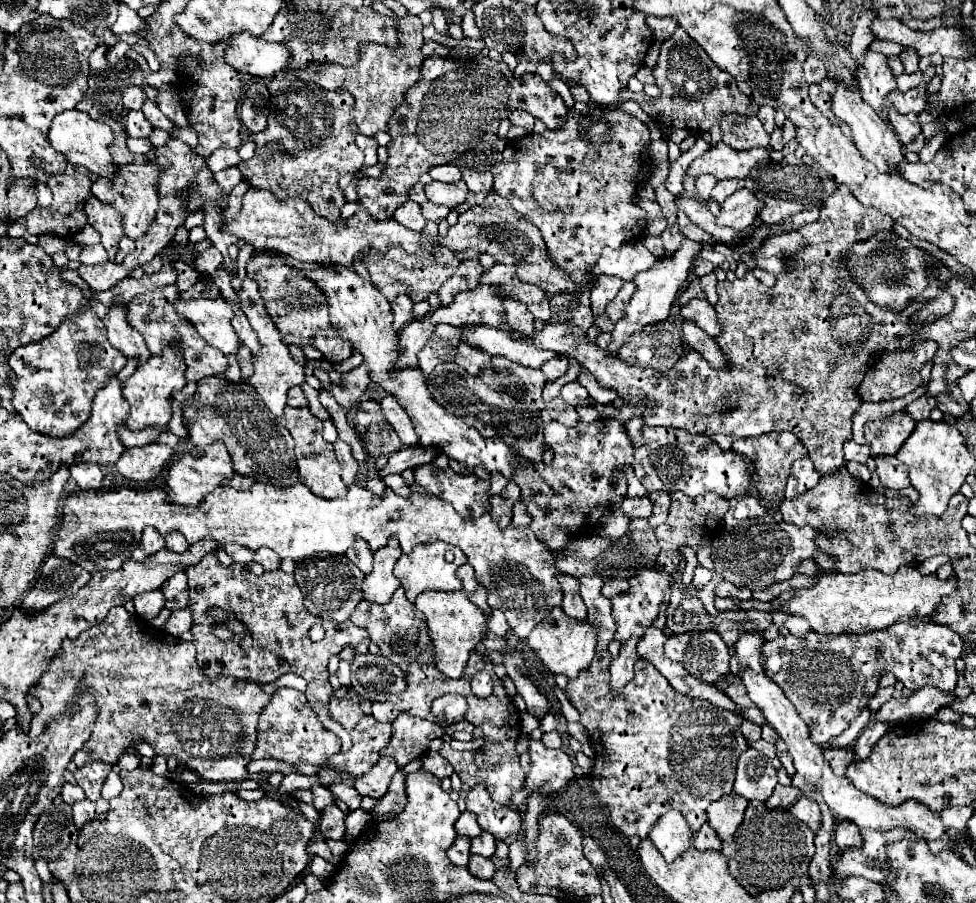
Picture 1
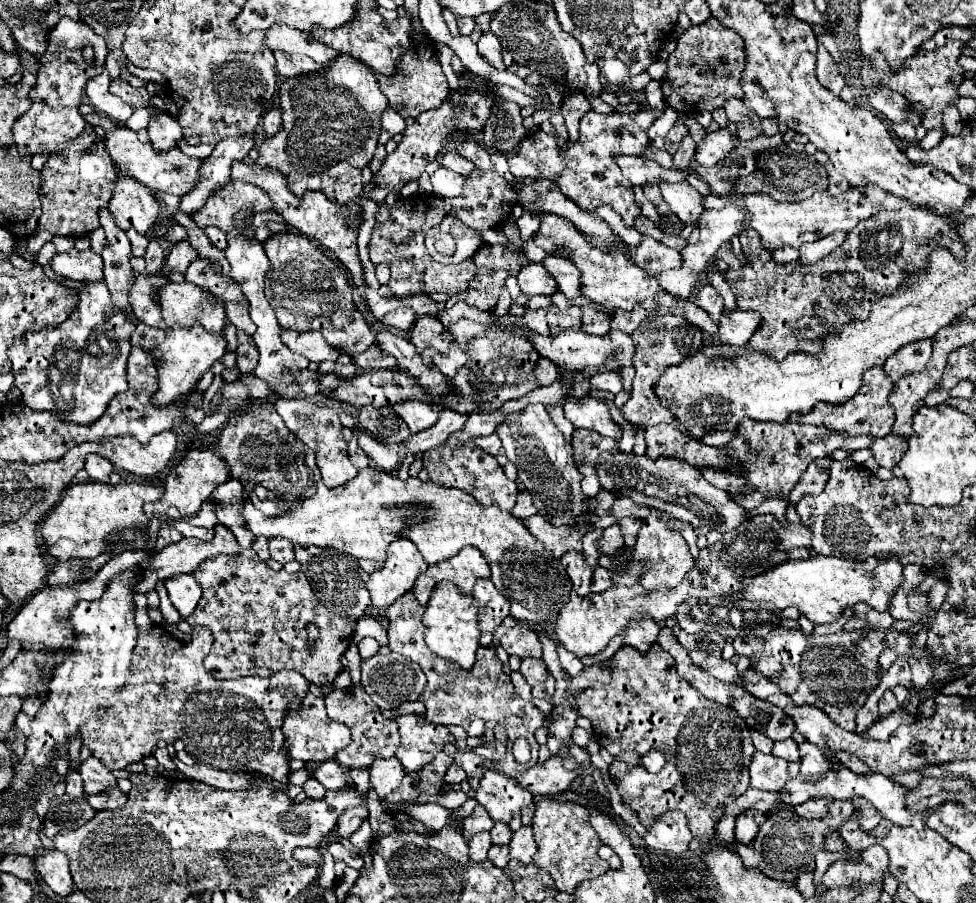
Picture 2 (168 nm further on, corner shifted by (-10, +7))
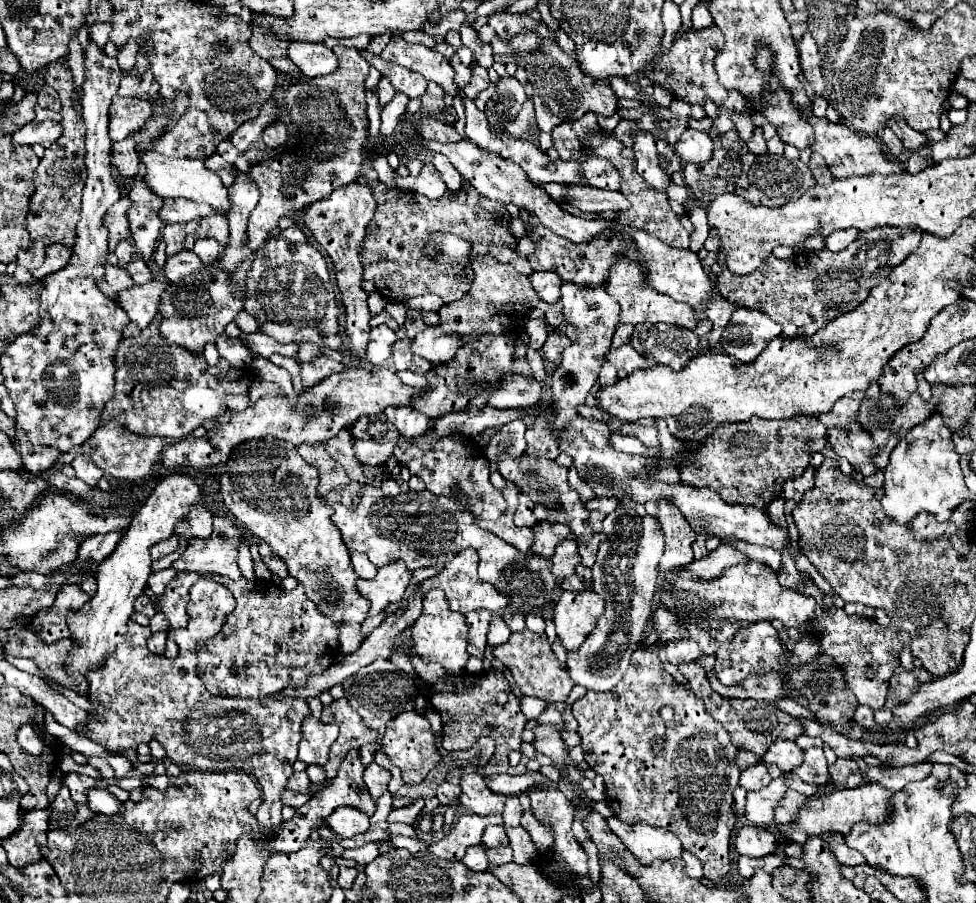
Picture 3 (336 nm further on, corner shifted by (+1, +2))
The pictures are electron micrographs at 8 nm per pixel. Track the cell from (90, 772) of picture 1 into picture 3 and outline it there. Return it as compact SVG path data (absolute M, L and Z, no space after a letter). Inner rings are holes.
M68 773L64 783L70 789L70 795L76 803L86 803L86 791L96 787L96 779L86 775L76 775L76 773Z

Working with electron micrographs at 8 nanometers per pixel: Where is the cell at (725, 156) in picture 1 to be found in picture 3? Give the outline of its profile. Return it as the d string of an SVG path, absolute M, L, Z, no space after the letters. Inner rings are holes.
M690 127L684 129L684 133L674 145L674 151L680 155L684 163L704 163L712 157L712 149L714 149L714 143L708 137L708 133L696 131Z

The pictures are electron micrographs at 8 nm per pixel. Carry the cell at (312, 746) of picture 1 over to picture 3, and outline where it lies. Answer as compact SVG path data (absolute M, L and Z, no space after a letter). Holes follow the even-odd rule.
M306 717L302 725L302 741L298 759L306 765L324 765L328 761L328 749L338 739L338 725L322 723L316 717Z

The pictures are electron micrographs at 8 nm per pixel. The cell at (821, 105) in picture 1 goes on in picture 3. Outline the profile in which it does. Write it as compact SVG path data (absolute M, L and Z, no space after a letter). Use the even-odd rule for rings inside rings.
M808 31L798 43L798 53L800 53L800 65L804 71L804 77L810 81L816 95L824 97L826 85L824 85L824 75L822 75L822 55L818 53L818 45Z

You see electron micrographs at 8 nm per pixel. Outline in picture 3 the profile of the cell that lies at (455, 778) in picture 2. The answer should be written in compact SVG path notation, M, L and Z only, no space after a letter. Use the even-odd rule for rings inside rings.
M444 781L440 787L438 787L438 799L440 799L440 805L458 805L458 799L460 799L460 785L452 785L448 781Z

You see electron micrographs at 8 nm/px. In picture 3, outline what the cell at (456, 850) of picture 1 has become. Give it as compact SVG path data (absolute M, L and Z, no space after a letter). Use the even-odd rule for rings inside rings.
M472 847L466 851L462 863L470 869L470 871L486 871L488 869L488 857L486 851L482 847Z

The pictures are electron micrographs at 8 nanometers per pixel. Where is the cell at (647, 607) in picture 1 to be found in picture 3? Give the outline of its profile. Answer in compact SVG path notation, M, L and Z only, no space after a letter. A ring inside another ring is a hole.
M650 501L646 503L646 511L660 521L666 539L660 573L688 567L694 561L692 543L696 539L696 533L694 529L690 529L690 525L686 525L686 519L682 517L682 513L678 513L678 507L670 505L670 501Z

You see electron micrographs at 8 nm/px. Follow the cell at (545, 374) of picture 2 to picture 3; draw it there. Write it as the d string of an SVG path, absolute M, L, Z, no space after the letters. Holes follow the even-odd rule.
M510 375L504 377L504 381L500 381L500 387L496 391L492 391L488 405L496 409L528 407L540 401L540 395L542 395L542 383L520 375Z

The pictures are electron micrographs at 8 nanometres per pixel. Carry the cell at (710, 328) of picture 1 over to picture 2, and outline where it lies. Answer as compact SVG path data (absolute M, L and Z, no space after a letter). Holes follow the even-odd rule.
M723 310L719 318L719 338L723 344L745 346L749 336L759 328L761 316L757 312L741 312L741 310Z

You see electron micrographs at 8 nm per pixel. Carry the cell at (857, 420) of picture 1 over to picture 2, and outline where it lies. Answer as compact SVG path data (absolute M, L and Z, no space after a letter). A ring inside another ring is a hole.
M743 418L739 422L739 434L729 442L727 454L745 466L745 496L735 494L733 500L741 504L743 508L751 510L757 508L763 500L777 498L787 500L789 492L795 488L795 484L801 480L805 468L815 458L831 456L836 449L856 451L868 448L874 440L871 435L859 435L847 437L842 433L831 433L825 428L817 426L801 426L801 424L779 424L779 422L757 422L751 418Z

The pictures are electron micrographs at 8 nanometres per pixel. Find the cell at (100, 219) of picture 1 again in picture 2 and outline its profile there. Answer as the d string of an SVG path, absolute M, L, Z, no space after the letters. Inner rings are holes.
M99 208L99 222L107 234L107 244L101 252L105 262L105 284L111 292L111 300L119 312L125 312L133 322L137 316L133 308L129 308L129 284L133 282L135 270L131 268L131 244L125 232L121 232L113 220L109 208Z

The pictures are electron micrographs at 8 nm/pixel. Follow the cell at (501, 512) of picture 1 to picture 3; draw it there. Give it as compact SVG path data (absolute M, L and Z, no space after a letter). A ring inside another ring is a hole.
M520 495L520 505L514 513L514 523L518 527L534 527L536 525L536 517L534 517L534 503L524 499L524 495Z

